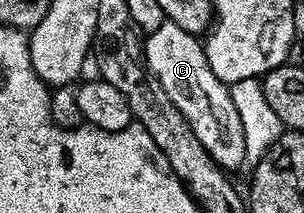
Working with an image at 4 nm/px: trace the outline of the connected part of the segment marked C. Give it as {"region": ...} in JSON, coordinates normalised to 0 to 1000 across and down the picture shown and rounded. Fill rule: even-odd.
{"region":[[[549,103],[477,174],[474,258],[484,319],[526,385],[539,441],[553,441],[592,535],[605,535],[645,648],[658,648],[671,704],[720,789],[760,798],[806,775],[809,606],[796,596],[796,526],[786,493],[783,507],[770,493],[770,451],[757,437],[766,427],[697,347],[668,192],[641,155]]]}

